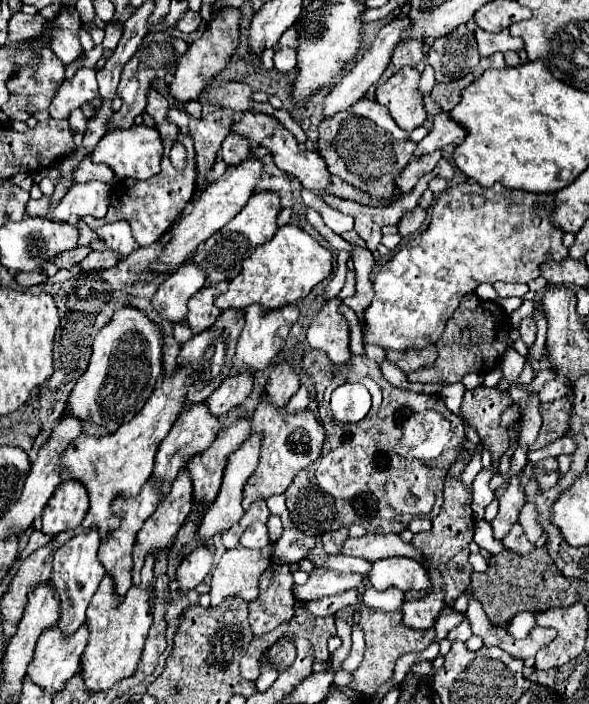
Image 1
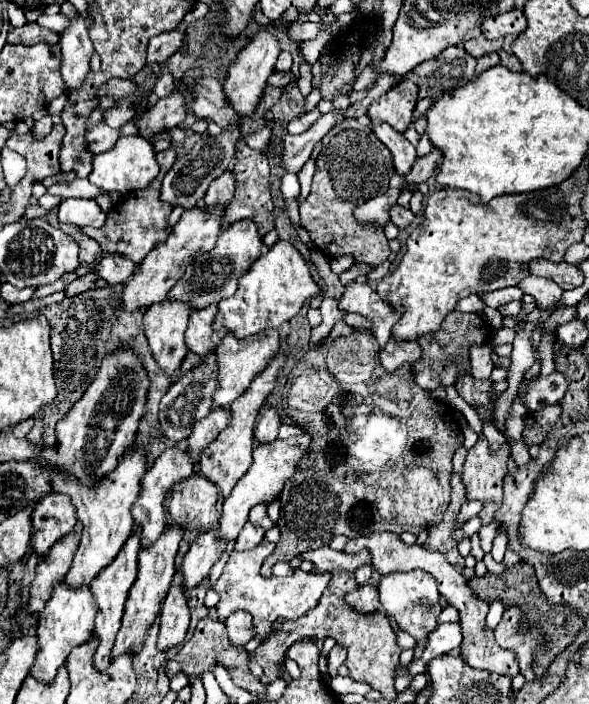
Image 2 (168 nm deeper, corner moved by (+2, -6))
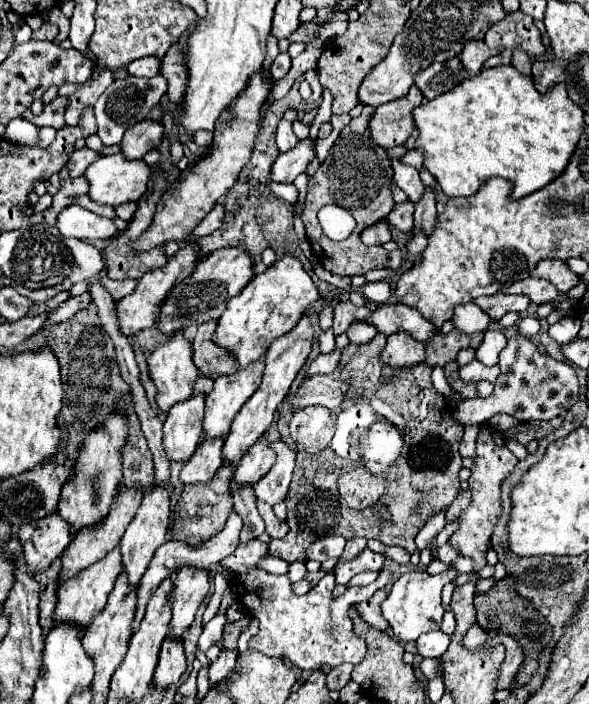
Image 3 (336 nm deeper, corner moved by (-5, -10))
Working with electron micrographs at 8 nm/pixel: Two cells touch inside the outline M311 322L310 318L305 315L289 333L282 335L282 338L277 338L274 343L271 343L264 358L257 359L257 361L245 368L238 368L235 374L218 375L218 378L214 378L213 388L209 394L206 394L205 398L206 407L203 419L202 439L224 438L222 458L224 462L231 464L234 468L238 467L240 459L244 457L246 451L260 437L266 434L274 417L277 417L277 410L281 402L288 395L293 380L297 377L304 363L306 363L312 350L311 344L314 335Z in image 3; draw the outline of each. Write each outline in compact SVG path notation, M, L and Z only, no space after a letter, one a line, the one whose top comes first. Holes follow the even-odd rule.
M305 315L289 333L282 335L282 338L275 339L265 353L261 383L235 415L227 438L224 438L222 458L224 462L231 464L234 468L238 467L240 459L244 457L246 451L266 434L274 417L277 417L277 410L288 395L293 380L306 363L312 350L311 344L314 335L311 322L310 318Z
M264 358L245 368L238 368L235 374L218 375L214 378L214 385L205 398L205 412L203 419L202 439L205 438L227 438L233 418L243 407L244 403L251 398L257 387L259 387L264 372Z

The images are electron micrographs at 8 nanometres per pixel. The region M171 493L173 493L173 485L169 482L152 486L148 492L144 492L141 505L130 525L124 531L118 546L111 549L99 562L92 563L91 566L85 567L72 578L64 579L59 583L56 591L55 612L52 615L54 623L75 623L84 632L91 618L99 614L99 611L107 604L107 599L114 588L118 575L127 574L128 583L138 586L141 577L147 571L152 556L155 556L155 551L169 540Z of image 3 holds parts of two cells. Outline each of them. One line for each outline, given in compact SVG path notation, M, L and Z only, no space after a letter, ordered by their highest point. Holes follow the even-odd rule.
M169 482L163 485L152 486L148 492L144 492L141 505L118 544L120 554L122 554L123 570L128 575L128 583L132 586L138 586L141 577L147 571L152 556L155 556L155 551L169 540L171 493L173 493L173 485Z
M115 546L99 562L92 563L91 566L85 567L79 573L76 573L75 576L72 576L72 578L64 579L59 583L52 621L54 623L75 623L82 632L86 631L91 618L99 614L99 611L107 604L107 599L114 588L116 578L122 573L124 573L122 554L120 554L120 547Z

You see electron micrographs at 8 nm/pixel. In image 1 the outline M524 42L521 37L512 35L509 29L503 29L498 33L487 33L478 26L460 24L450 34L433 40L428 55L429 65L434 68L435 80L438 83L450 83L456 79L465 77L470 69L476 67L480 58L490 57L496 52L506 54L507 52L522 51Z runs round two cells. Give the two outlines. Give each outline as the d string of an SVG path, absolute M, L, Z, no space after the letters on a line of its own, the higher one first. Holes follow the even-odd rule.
M460 24L450 34L433 40L428 55L438 83L450 83L465 77L476 67L481 55L472 25Z
M478 26L472 27L476 42L478 44L478 52L481 58L490 57L496 52L506 54L507 52L522 51L524 42L521 37L512 35L509 29L503 29L498 33L487 33Z

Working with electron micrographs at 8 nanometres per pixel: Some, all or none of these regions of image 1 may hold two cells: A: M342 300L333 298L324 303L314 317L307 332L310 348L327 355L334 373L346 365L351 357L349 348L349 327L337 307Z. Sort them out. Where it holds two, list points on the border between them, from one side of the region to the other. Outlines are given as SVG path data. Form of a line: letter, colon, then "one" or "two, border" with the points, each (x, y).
A: one

